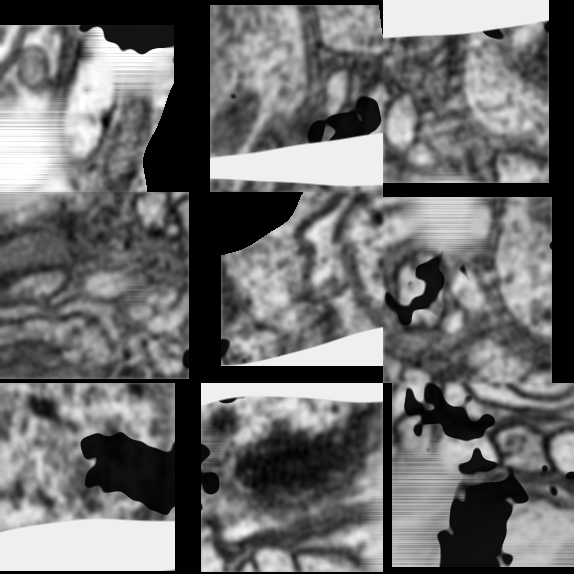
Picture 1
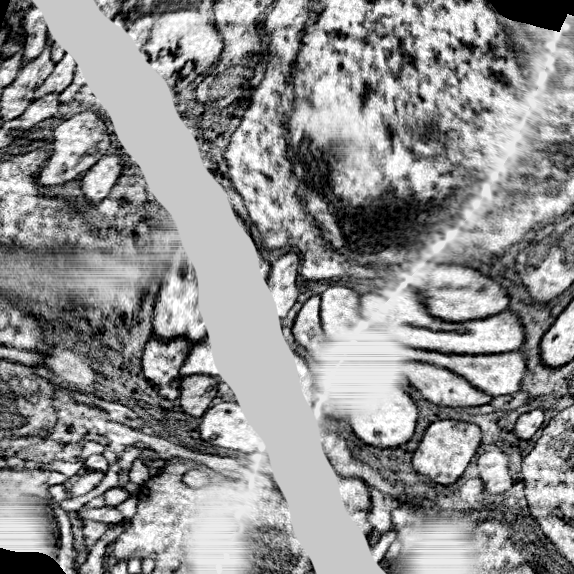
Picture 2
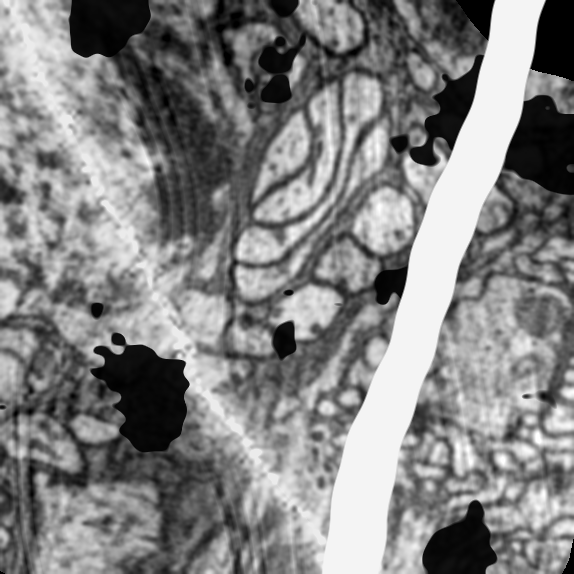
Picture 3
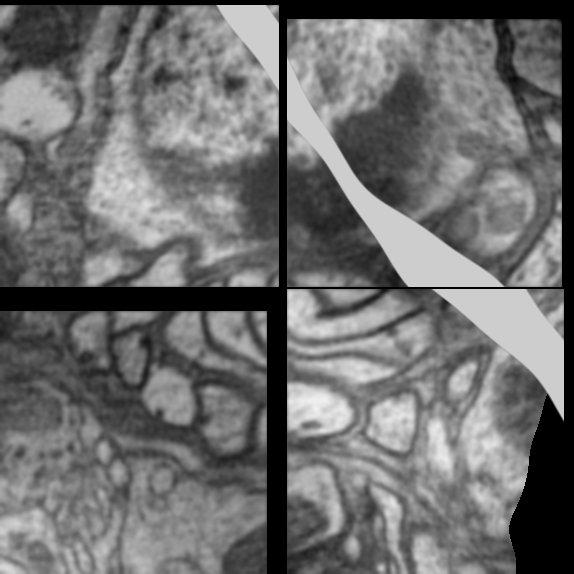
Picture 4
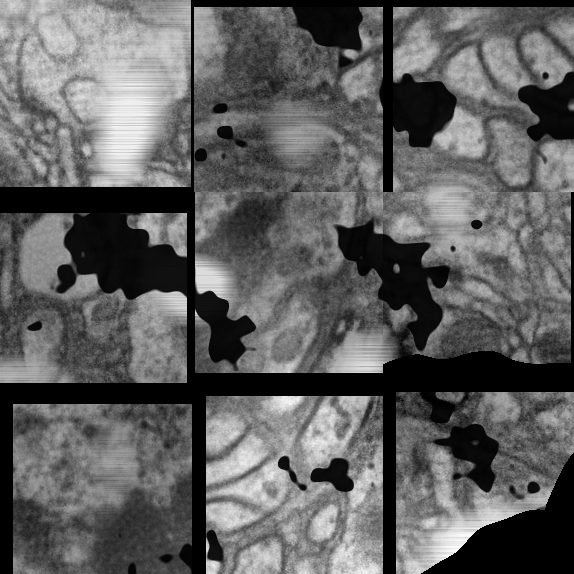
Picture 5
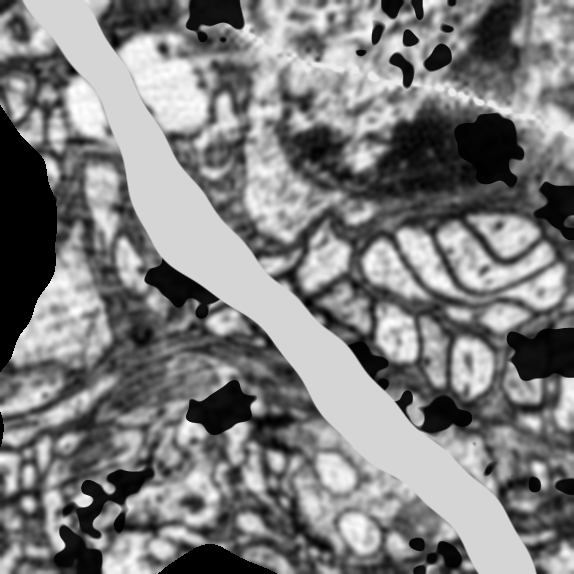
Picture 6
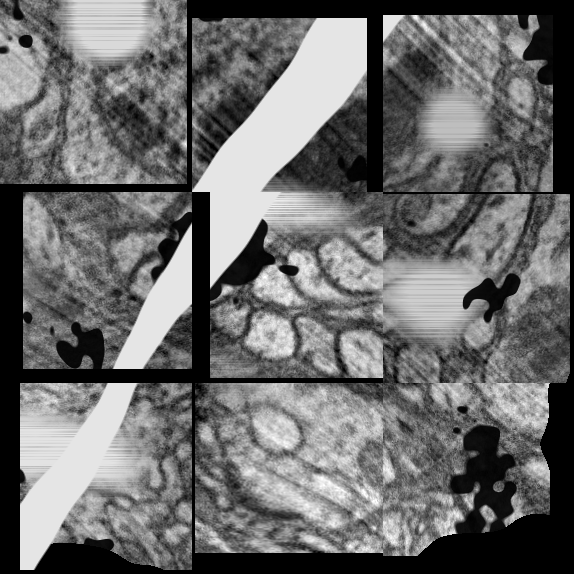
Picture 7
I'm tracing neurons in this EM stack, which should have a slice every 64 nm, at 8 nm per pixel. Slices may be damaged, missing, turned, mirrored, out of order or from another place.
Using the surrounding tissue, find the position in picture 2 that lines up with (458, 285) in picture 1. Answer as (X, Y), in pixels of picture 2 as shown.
(489, 459)

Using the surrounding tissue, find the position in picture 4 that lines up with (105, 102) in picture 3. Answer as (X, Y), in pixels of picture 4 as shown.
(353, 84)

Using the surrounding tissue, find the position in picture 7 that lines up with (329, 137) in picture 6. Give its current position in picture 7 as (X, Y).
(146, 101)

